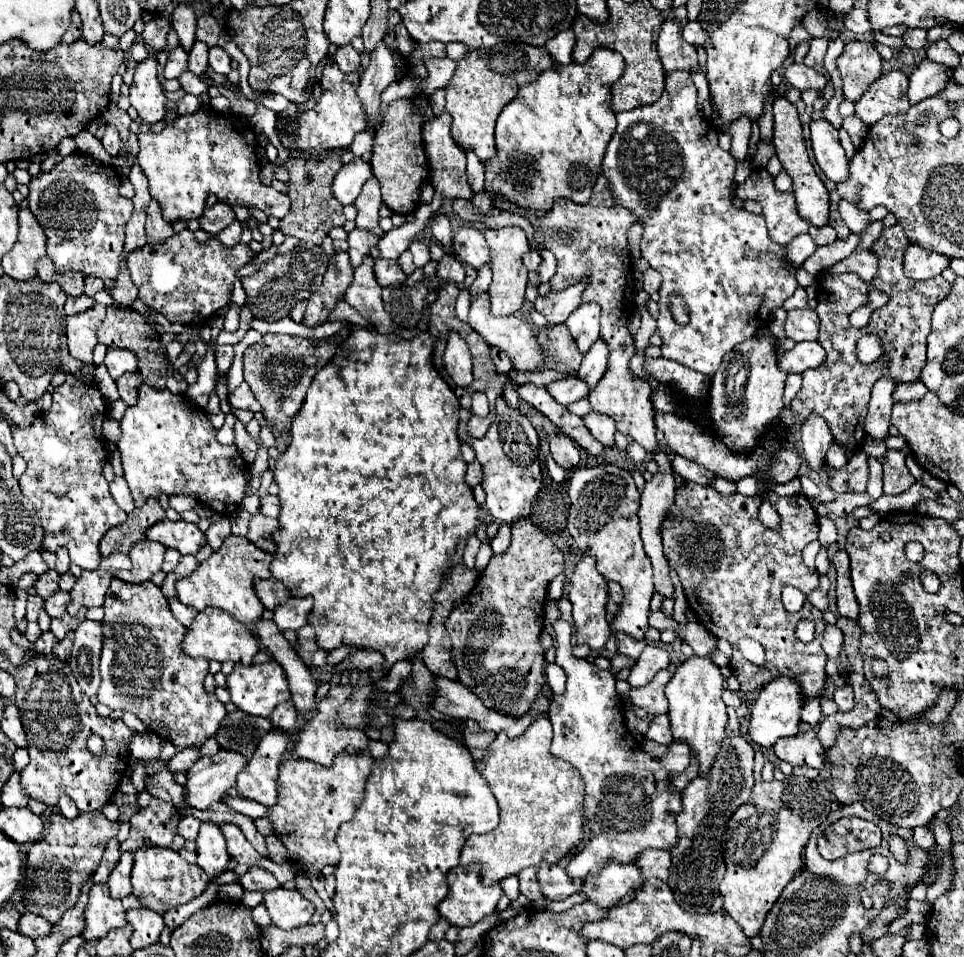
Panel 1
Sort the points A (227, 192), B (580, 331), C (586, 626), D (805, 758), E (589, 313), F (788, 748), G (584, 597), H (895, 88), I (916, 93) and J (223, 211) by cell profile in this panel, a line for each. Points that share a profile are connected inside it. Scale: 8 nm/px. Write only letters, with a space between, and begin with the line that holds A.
A
B E
C G
D F
H
I
J

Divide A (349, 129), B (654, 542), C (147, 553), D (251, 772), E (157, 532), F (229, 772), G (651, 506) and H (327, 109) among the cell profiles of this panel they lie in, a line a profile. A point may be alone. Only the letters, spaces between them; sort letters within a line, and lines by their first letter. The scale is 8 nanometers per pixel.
A H
B G
C
D
E
F

